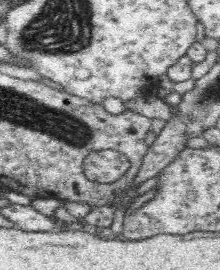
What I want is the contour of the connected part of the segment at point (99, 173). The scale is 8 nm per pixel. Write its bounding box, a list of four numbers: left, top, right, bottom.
[83,150,129,183]

